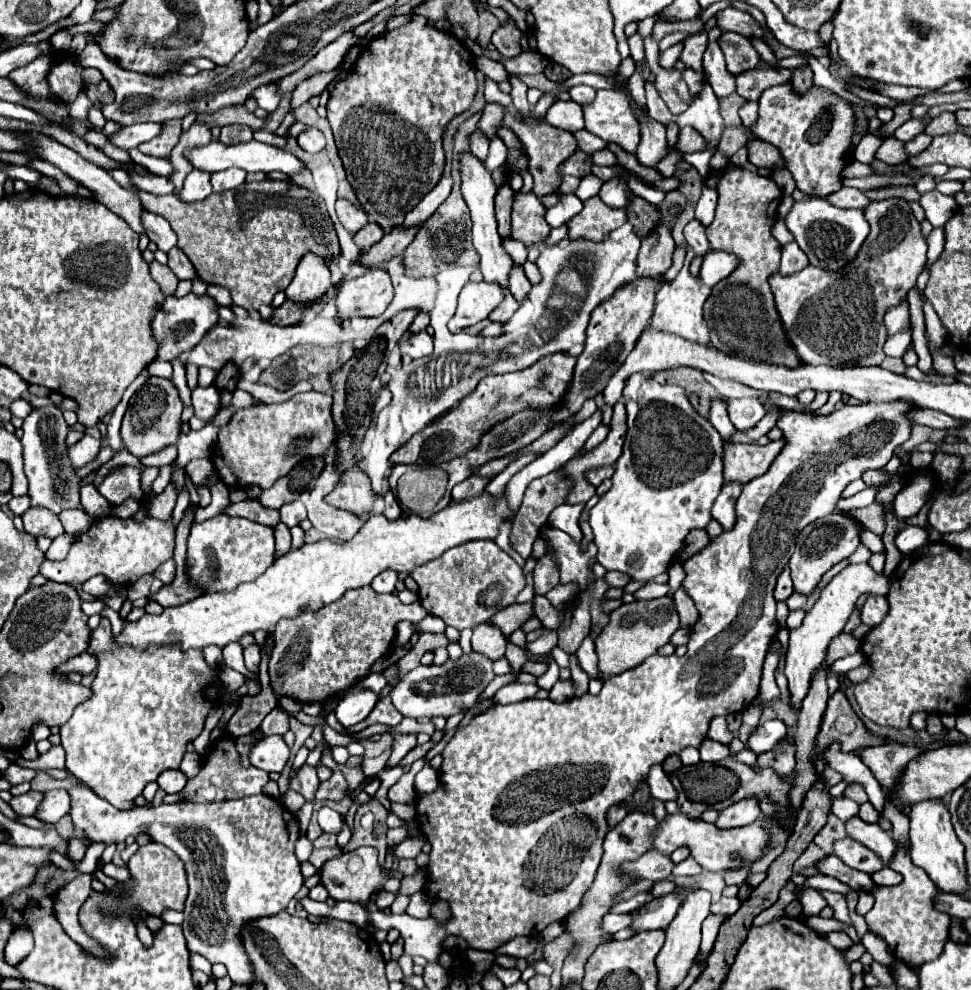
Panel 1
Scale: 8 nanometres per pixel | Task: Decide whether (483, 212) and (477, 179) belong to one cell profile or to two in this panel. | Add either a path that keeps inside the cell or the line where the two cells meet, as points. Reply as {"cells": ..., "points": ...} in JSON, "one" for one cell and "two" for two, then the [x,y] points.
{"cells":"one","points":[[484,196]]}

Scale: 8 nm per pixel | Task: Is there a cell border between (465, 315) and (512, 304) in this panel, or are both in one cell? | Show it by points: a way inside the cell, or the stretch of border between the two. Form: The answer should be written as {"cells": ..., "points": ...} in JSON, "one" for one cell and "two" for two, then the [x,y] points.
{"cells":"two","points":[[490,318],[491,312],[504,300],[504,297],[507,295],[508,291]]}

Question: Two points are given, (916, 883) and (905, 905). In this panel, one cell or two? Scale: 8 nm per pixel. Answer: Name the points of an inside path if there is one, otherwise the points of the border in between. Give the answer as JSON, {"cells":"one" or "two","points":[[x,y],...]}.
{"cells":"one","points":[[913,896]]}

